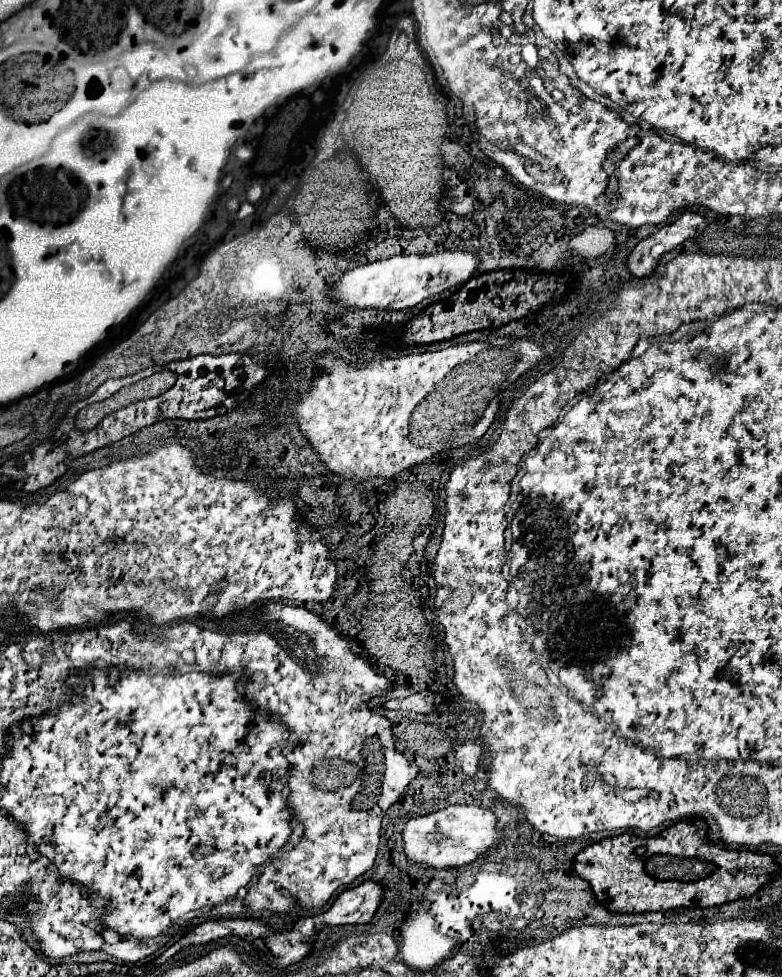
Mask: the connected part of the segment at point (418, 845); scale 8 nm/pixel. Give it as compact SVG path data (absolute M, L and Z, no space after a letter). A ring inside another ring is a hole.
M447 806L433 814L409 820L403 830L407 858L413 862L425 862L433 868L471 864L489 848L499 846L503 838L503 832L497 828L497 816L481 806Z

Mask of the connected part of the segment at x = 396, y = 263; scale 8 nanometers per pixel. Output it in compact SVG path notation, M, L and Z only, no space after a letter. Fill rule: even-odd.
M463 250L391 256L387 260L377 260L373 264L365 264L355 270L349 270L343 276L343 280L331 290L329 296L333 300L341 300L341 306L347 306L347 308L403 310L447 288L463 286L477 272L479 264L481 264L481 258L477 254L463 252Z

